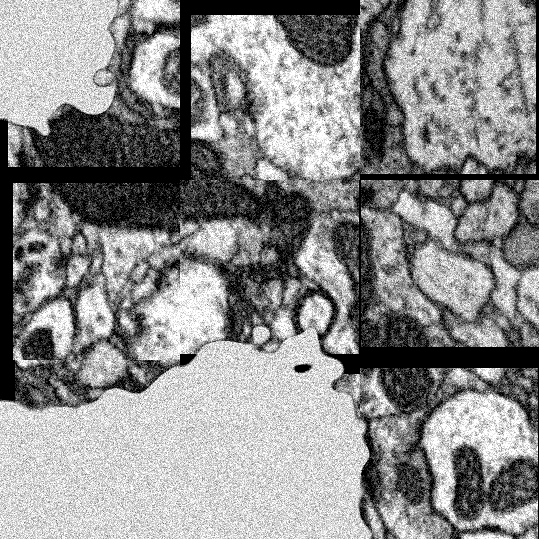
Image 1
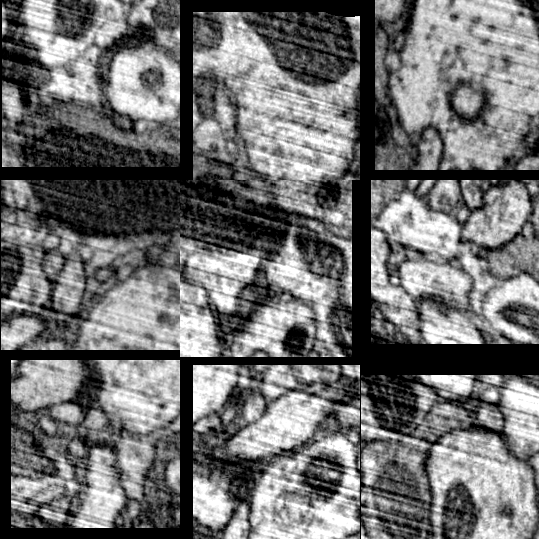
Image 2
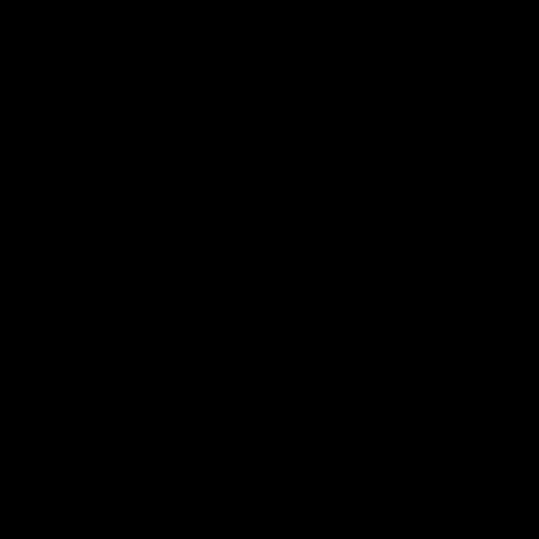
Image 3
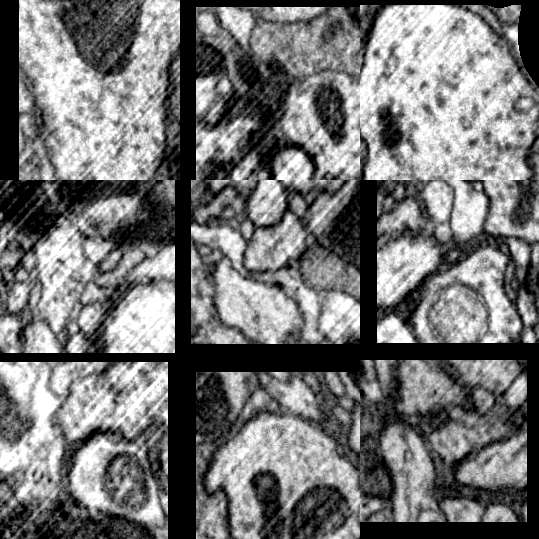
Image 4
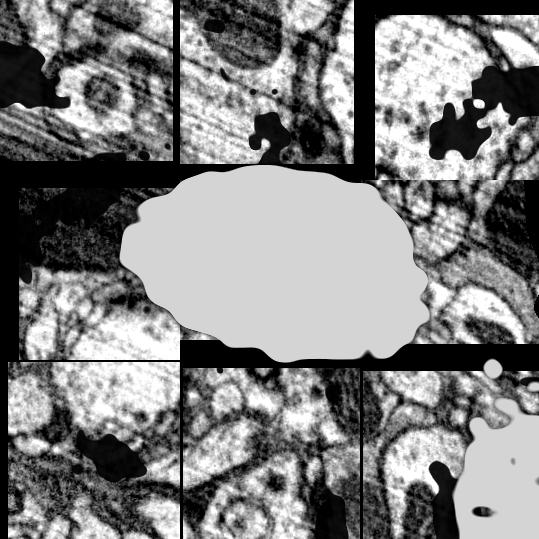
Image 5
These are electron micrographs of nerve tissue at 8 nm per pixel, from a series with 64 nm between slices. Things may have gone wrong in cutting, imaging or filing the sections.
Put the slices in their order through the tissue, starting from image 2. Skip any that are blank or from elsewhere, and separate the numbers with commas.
2, 5, 1, 4

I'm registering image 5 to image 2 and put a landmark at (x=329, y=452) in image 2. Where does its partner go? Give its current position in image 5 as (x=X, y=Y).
(x=280, y=466)

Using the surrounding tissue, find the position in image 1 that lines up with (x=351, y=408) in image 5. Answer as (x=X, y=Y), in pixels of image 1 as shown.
(x=401, y=379)

